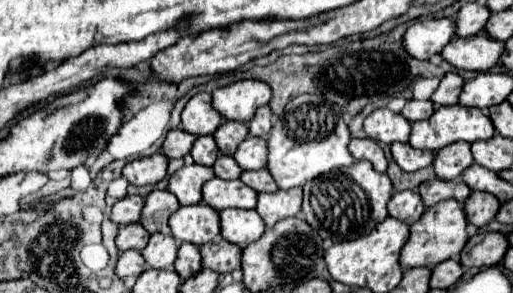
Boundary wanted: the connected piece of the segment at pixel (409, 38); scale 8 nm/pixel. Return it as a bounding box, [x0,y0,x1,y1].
[403,19,455,59]

